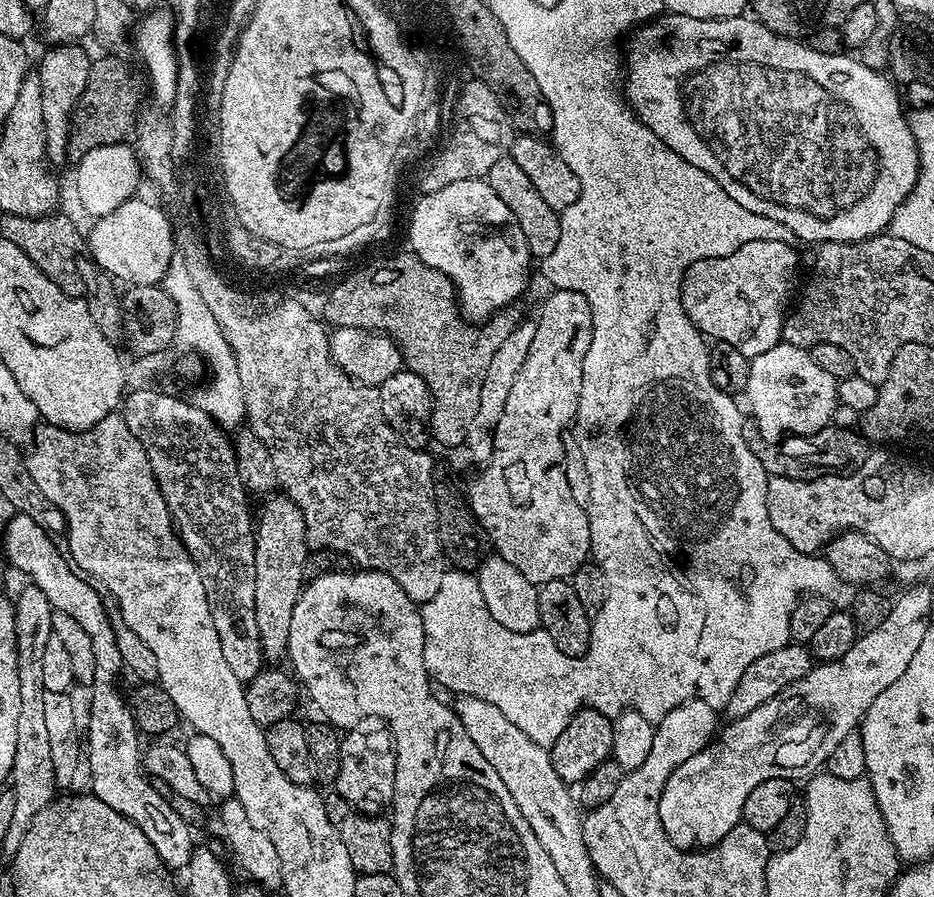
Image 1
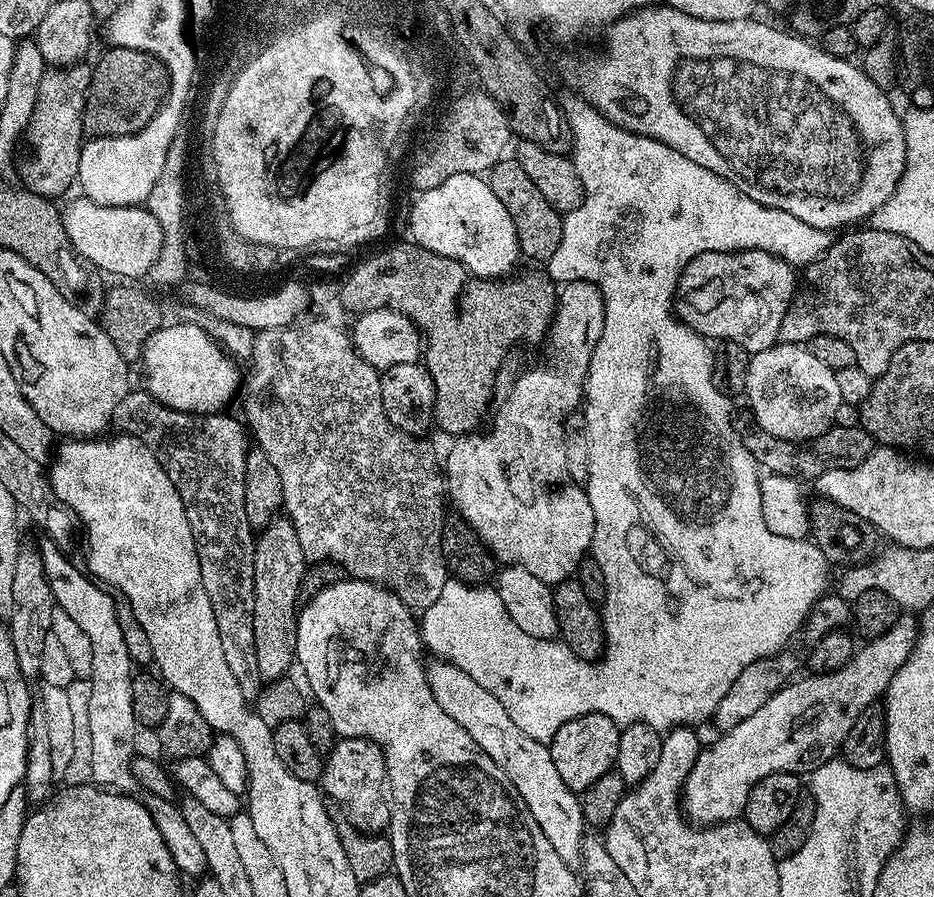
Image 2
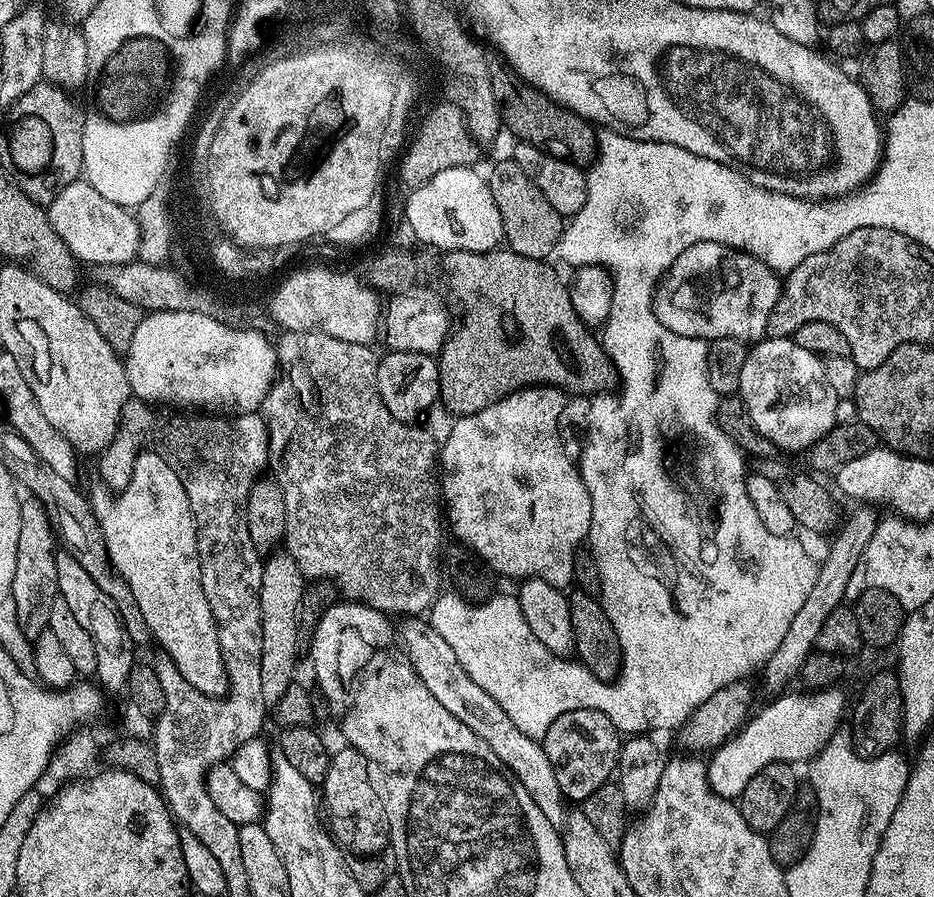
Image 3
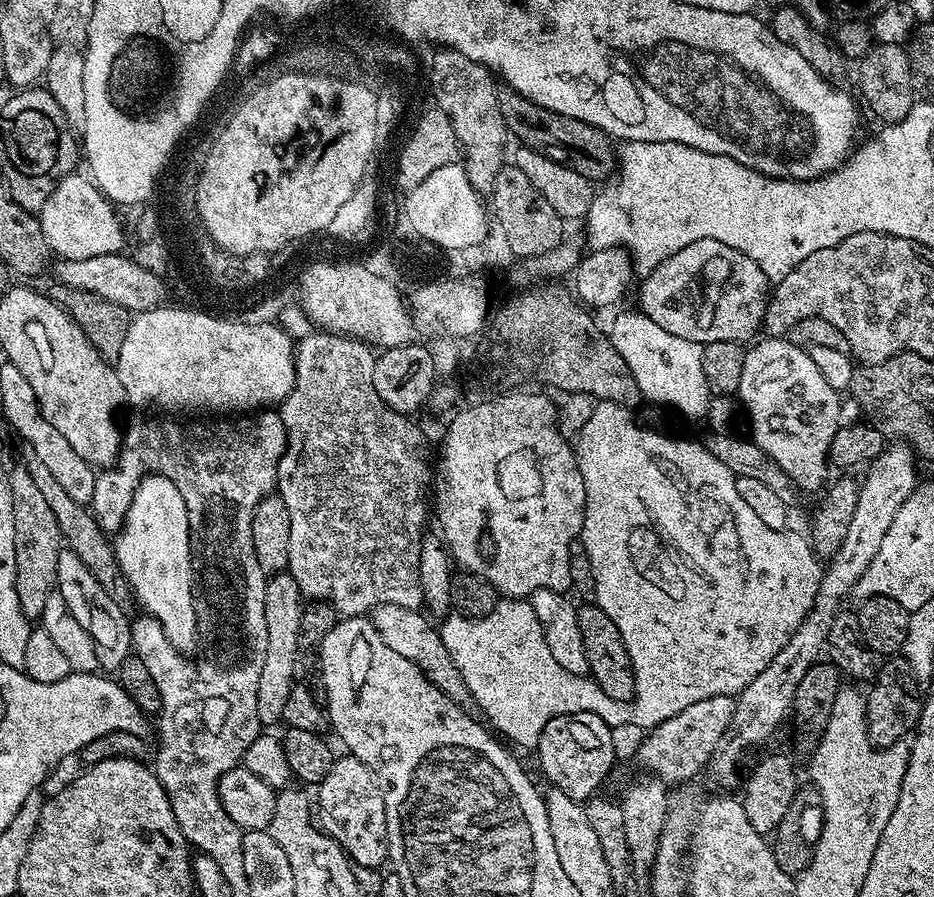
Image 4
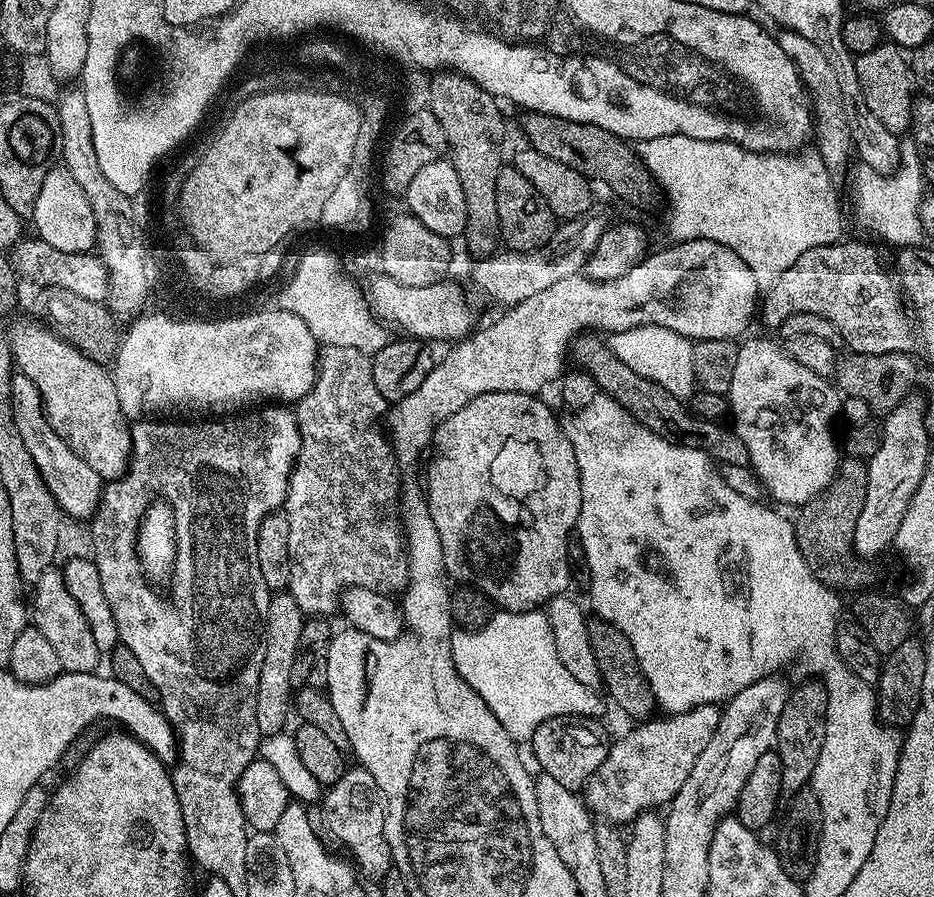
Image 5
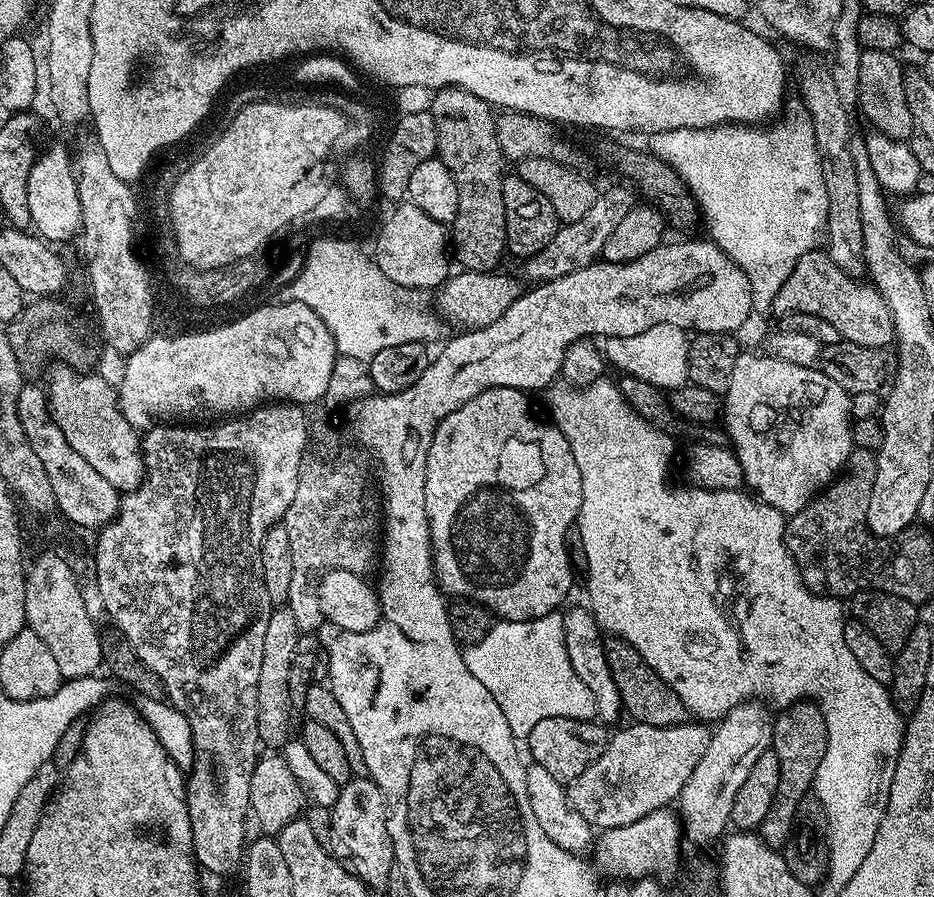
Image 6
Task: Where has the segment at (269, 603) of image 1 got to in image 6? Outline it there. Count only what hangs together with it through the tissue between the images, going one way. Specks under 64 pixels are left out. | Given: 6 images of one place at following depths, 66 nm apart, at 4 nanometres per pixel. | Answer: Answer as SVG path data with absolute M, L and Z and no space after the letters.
M286 606L273 607L270 622L266 622L266 639L262 645L262 666L258 673L258 734L261 745L268 750L280 750L288 743L288 712L290 702L290 661L294 646L301 636L294 614Z

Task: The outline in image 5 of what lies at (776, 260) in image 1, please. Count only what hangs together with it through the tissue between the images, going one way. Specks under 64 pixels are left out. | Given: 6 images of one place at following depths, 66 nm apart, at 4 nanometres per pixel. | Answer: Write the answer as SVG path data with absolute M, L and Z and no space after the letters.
M682 240L669 243L669 245L669 248L664 248L661 252L656 252L656 250L649 251L644 260L638 262L638 266L634 266L634 270L630 270L630 274L622 274L622 278L617 280L601 282L599 280L592 280L589 276L583 274L562 278L562 282L557 282L555 286L550 286L546 290L540 291L539 294L526 298L526 302L511 305L505 311L508 312L505 316L498 317L493 324L486 325L481 332L479 330L473 331L467 338L459 341L455 346L449 347L452 349L441 360L439 357L438 362L433 363L430 374L426 374L426 382L422 382L422 386L418 386L418 390L414 390L414 394L395 401L387 413L386 432L391 439L392 449L396 451L397 461L401 465L412 464L423 452L425 455L426 449L431 445L432 437L436 434L436 427L442 422L446 422L446 418L450 418L450 414L458 414L458 410L462 410L462 406L466 406L466 402L478 398L478 394L490 394L491 392L543 393L542 390L547 384L554 383L556 379L557 383L561 379L562 373L565 371L564 356L566 360L570 352L570 345L577 336L587 333L589 330L599 330L601 333L611 334L613 332L628 332L632 329L639 329L642 326L662 326L666 330L674 330L678 335L684 336L693 342L698 340L736 340L743 337L745 335L743 332L747 330L752 316L754 320L754 317L757 315L758 301L762 296L762 285L754 278L754 270L750 270L750 266L746 266L746 262L742 262L742 258L738 258L738 254L734 254L734 250L730 250L713 240Z

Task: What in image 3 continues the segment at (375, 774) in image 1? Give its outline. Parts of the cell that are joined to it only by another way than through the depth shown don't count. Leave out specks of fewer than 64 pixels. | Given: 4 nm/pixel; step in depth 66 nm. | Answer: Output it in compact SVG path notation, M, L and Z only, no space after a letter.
M344 746L341 752L333 751L322 785L322 808L341 849L358 856L379 857L380 851L389 847L390 826L381 793L372 785L371 771L370 761L357 748Z

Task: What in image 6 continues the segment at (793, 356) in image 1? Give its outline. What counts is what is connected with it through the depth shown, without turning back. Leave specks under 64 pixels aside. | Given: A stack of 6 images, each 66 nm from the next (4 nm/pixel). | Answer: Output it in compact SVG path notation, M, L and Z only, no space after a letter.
M744 350L734 362L730 386L722 396L722 427L741 463L745 485L763 503L785 514L793 514L802 511L817 493L841 475L854 449L852 398L819 367L794 366L790 362L782 362L775 354L767 355L759 356L756 352Z

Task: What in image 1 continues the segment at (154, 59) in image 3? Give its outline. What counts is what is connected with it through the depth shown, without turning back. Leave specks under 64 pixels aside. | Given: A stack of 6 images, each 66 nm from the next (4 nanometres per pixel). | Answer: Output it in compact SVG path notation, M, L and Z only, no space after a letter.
M116 56L93 59L86 90L82 90L82 98L78 98L68 125L68 156L79 162L87 152L98 146L125 143L129 139L127 136L131 137L137 127L136 115L140 112L143 96L144 84L126 61Z

